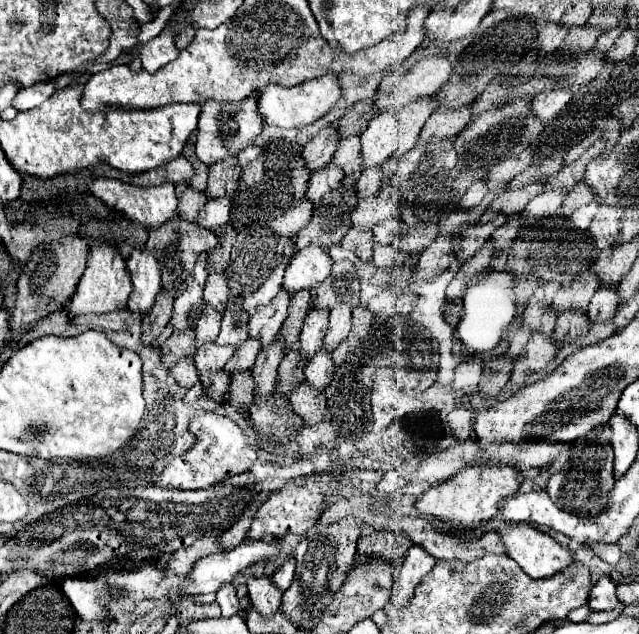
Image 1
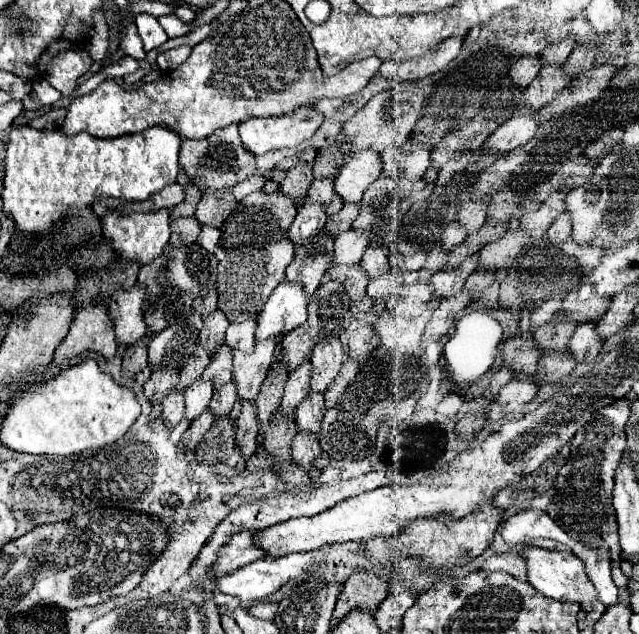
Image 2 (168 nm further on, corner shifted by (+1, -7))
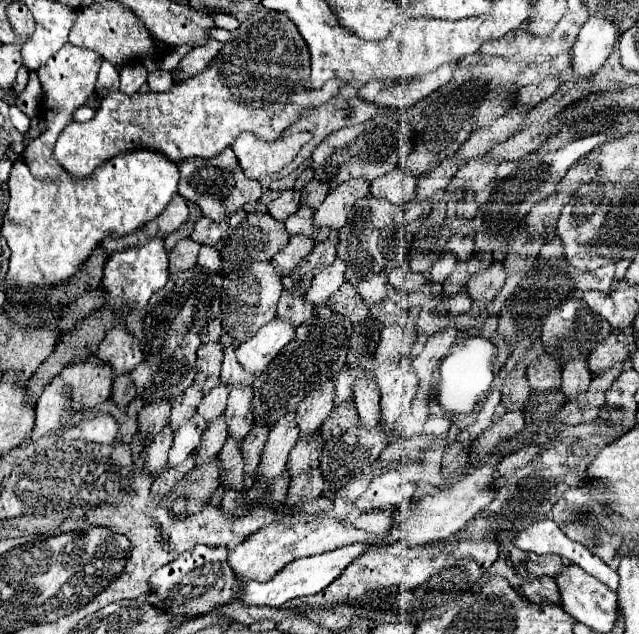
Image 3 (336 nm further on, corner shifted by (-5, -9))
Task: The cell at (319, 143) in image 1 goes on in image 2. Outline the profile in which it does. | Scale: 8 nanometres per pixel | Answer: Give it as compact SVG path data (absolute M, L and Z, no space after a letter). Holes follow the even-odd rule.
M297 162L287 170L285 180L281 182L281 192L291 198L305 198L313 182L313 166L309 162Z

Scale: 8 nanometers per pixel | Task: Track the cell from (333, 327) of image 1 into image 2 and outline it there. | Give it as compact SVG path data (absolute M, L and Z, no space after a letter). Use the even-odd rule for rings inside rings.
M327 338L313 348L313 372L311 372L311 392L325 392L335 380L343 362L343 344L339 338Z

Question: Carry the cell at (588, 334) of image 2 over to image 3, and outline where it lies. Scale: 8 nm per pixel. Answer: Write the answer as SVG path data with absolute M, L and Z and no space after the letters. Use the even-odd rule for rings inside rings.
M577 356L563 368L563 384L561 390L567 400L577 400L577 396L585 394L591 382L591 374L587 368L587 358Z

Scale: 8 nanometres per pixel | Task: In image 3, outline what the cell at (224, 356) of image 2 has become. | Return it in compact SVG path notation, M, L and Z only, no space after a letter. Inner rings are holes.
M217 384L213 390L209 390L209 392L203 396L203 400L201 400L199 408L197 408L197 414L207 422L207 426L209 426L217 416L223 414L225 404L227 404L227 398L229 398L229 390L227 390L227 386L223 386L223 384Z

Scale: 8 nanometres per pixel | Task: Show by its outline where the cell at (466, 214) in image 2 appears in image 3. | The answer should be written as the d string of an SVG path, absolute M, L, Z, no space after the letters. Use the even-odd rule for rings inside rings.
M451 236L447 240L445 252L453 252L453 256L457 256L457 260L467 260L473 254L473 246L475 246L475 240L473 238Z

